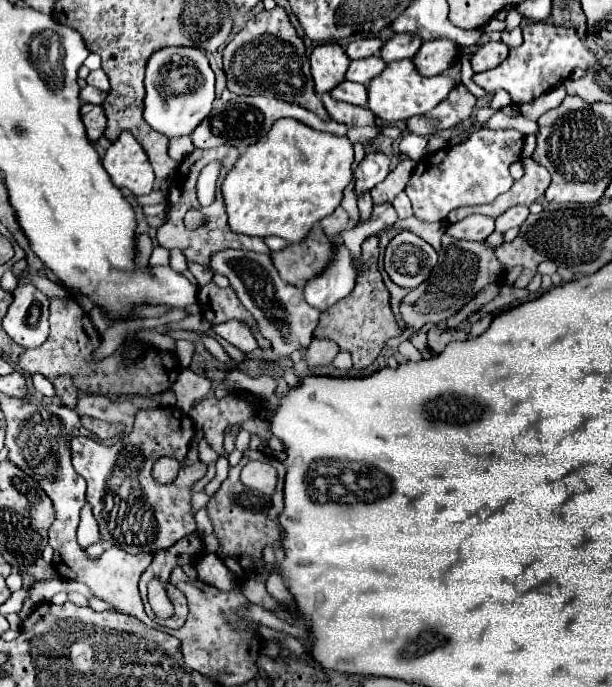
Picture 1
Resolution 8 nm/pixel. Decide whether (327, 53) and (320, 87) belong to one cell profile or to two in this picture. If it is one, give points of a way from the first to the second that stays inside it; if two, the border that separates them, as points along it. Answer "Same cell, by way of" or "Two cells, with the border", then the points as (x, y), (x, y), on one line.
Same cell, by way of (318, 81)

